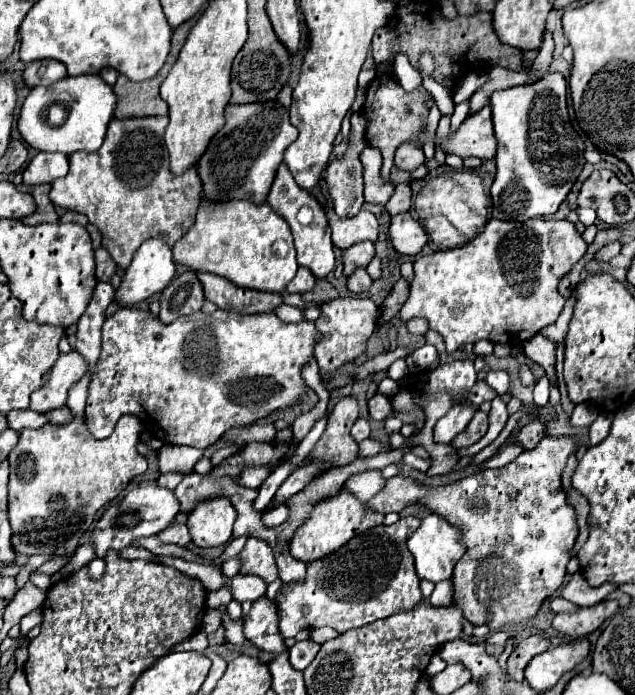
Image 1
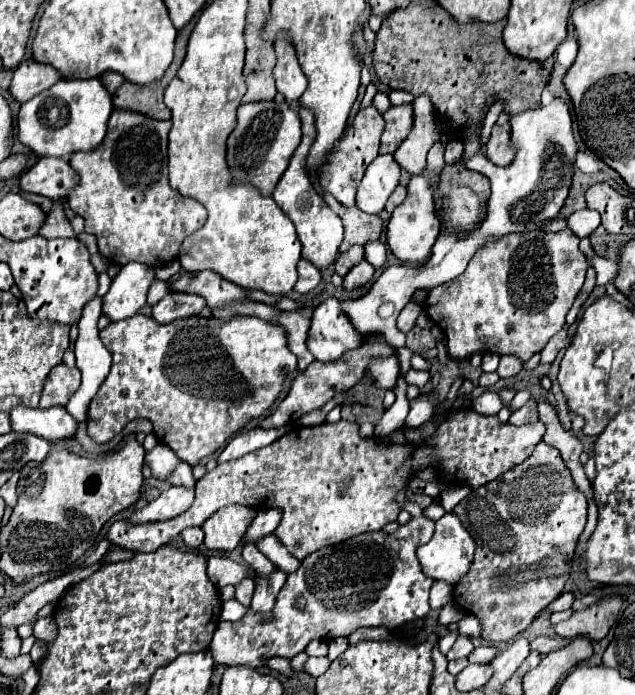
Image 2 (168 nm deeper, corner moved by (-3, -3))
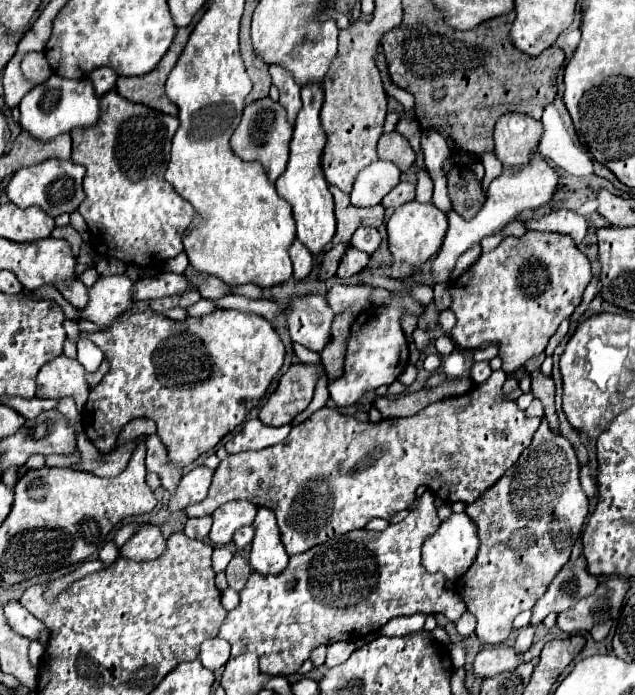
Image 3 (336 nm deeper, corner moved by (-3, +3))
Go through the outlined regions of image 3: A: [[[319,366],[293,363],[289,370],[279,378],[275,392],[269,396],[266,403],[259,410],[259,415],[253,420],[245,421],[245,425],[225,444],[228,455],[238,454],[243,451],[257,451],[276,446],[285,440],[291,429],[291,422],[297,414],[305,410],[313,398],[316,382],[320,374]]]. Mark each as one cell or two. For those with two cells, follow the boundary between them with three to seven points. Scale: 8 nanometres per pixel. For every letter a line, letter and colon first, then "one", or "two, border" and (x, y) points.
A: two, border (258, 416), (266, 425), (289, 425)

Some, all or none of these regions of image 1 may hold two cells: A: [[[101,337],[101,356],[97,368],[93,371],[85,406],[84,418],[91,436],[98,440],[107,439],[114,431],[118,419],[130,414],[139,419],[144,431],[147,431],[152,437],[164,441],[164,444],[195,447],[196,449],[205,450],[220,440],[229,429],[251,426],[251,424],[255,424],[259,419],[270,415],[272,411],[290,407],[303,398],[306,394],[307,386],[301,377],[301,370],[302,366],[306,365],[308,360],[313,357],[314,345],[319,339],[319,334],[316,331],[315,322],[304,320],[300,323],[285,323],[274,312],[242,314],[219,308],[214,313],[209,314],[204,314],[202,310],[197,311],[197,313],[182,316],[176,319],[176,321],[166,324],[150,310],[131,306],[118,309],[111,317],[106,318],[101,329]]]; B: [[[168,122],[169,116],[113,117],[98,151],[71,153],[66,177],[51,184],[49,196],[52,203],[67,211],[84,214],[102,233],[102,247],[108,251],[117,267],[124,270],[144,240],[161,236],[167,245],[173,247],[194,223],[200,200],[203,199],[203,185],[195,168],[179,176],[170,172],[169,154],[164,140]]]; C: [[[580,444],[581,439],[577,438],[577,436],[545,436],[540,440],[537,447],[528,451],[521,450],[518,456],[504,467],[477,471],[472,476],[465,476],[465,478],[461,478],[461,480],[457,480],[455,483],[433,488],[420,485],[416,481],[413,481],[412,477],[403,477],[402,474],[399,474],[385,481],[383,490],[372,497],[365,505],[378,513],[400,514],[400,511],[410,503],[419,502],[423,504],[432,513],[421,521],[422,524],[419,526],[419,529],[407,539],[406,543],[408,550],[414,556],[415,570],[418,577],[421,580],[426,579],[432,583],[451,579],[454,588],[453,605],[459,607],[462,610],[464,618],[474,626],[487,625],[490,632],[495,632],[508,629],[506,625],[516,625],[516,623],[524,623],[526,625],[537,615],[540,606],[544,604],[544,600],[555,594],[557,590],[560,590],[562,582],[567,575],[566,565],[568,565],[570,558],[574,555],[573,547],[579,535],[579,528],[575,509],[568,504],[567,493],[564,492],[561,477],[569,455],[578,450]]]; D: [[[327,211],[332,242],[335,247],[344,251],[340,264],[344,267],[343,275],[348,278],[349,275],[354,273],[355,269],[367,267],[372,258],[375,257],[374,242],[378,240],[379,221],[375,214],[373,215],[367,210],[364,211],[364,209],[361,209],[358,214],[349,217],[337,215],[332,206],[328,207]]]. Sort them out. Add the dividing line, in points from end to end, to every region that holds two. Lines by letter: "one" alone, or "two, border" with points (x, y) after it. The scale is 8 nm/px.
A: one
B: one
C: two, border (432, 513), (439, 514), (460, 530), (460, 540), (466, 548), (453, 566), (451, 578)
D: two, border (373, 242), (366, 239), (360, 240), (343, 250)

